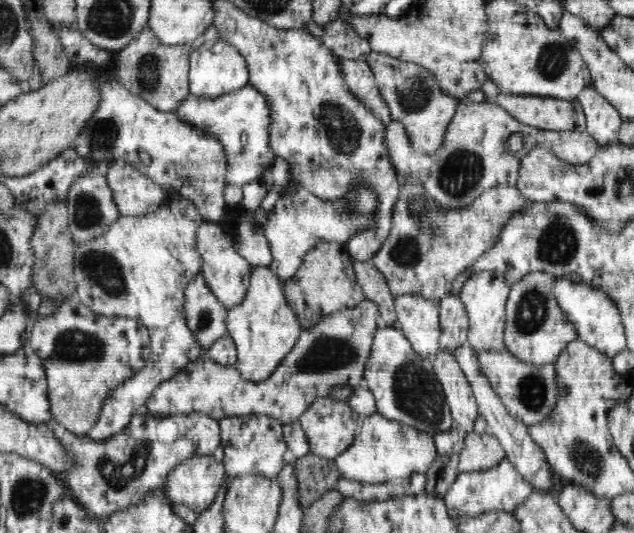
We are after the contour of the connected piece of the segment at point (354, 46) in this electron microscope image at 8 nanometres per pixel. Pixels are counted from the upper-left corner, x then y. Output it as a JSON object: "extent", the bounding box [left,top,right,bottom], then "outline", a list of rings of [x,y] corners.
{"extent":[322,19,371,61],"outline":[[[336,19],[330,24],[322,25],[324,29],[324,40],[326,47],[334,54],[343,59],[352,61],[366,61],[371,53],[370,43],[356,33],[356,29],[342,21]]]}

